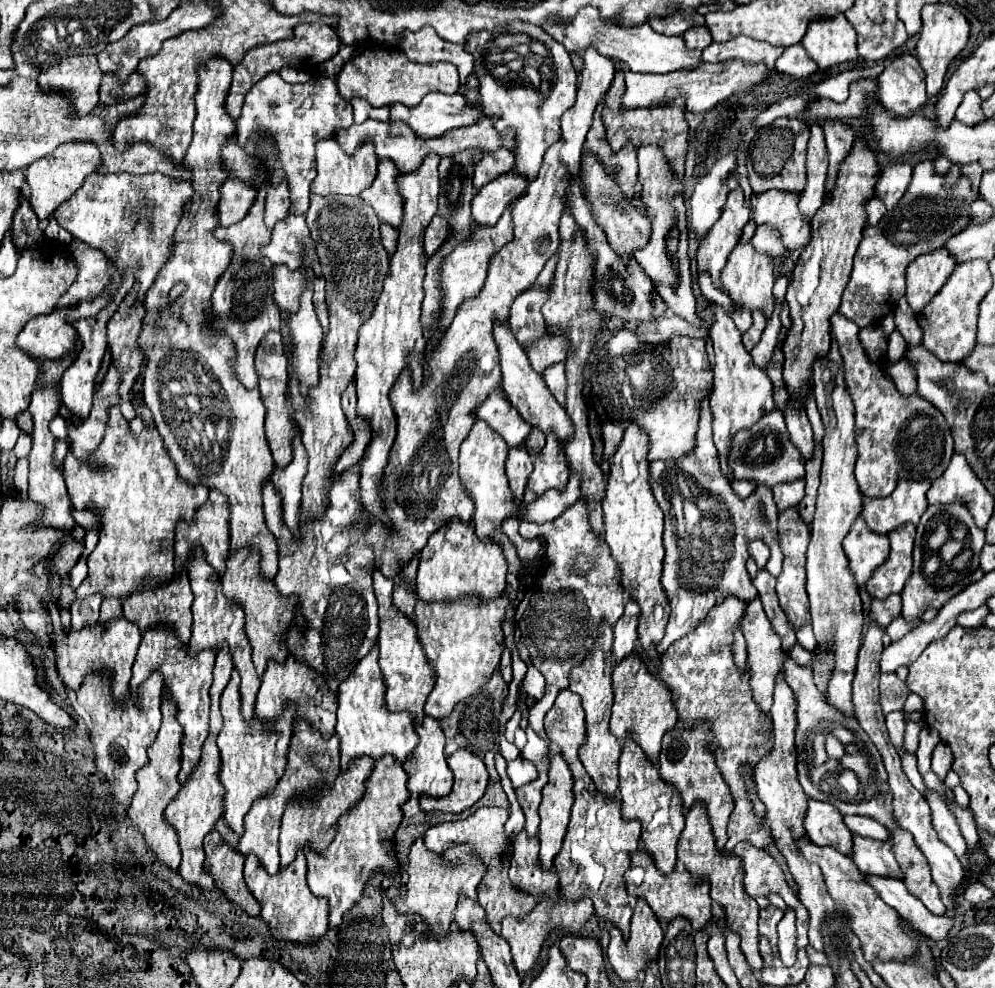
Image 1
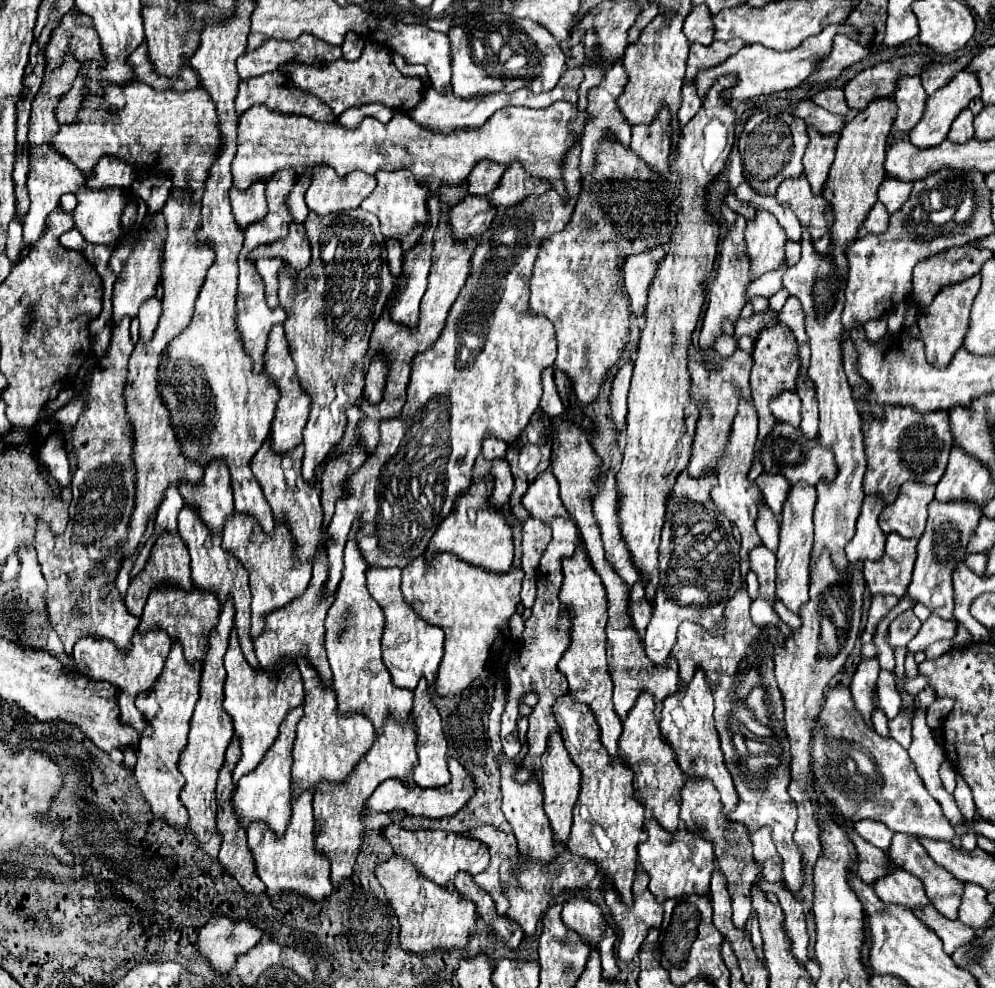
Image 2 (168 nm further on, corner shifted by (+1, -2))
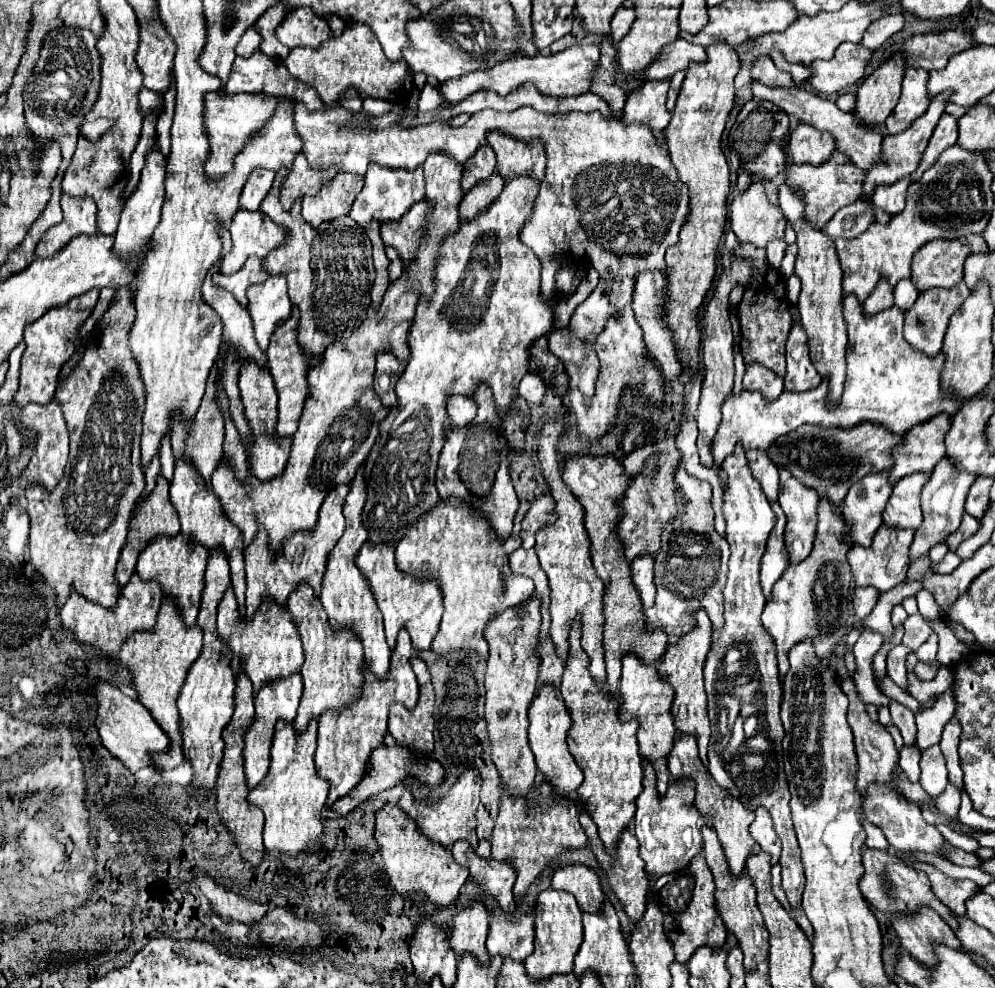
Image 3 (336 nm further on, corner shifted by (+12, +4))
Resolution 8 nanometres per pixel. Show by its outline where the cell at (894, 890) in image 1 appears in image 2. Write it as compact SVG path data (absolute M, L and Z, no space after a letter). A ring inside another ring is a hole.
M928 906L924 908L924 912L914 912L924 924L928 924L938 936L940 940L944 942L944 950L946 954L954 954L956 948L962 948L962 946L968 946L972 944L974 940L978 940L978 934L974 928L962 924L960 920L948 920L946 916L942 916L936 908Z

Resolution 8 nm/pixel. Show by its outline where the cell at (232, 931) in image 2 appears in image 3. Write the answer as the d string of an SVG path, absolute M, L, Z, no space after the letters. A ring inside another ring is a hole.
M199 874L197 884L201 894L205 896L211 910L223 920L223 922L243 922L245 926L257 924L263 914L267 912L267 906L239 898L237 894L225 890L223 886L215 884L209 876Z

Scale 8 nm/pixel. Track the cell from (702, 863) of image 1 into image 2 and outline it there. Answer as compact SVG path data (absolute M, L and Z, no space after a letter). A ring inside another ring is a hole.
M686 778L682 786L682 804L680 804L680 818L688 826L690 832L698 832L706 840L714 844L714 854L716 854L716 866L720 872L728 878L728 892L732 896L732 908L734 908L734 924L738 928L744 928L748 922L748 916L752 912L752 898L750 898L750 888L756 876L760 874L760 864L752 856L752 842L750 842L750 832L742 822L732 822L722 814L722 804L720 804L720 794L716 792L714 784L704 778Z

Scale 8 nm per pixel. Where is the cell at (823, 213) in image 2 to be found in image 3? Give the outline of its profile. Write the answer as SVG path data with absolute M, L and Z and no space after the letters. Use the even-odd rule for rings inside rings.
M835 150L833 156L817 168L809 166L809 164L797 166L795 162L789 162L787 172L785 172L785 184L797 196L805 196L805 218L807 218L807 222L819 230L833 218L833 214L837 210L841 210L843 206L849 206L857 198L861 198L863 180L865 180L865 172L855 168L849 160L845 160L845 154L841 154L839 150Z

